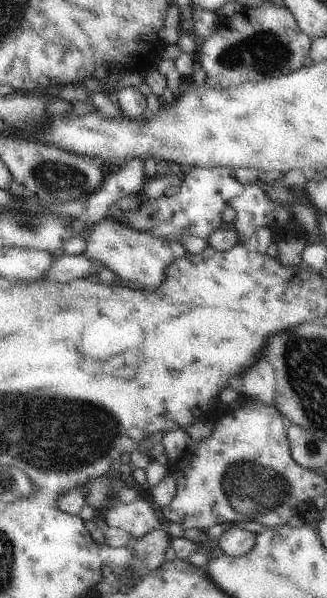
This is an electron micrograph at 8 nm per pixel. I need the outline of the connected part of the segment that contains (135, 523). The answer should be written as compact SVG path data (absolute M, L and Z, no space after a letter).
M144 498L132 503L116 501L107 508L104 521L108 526L123 529L131 535L132 539L138 539L145 533L164 525L156 514L156 508Z

